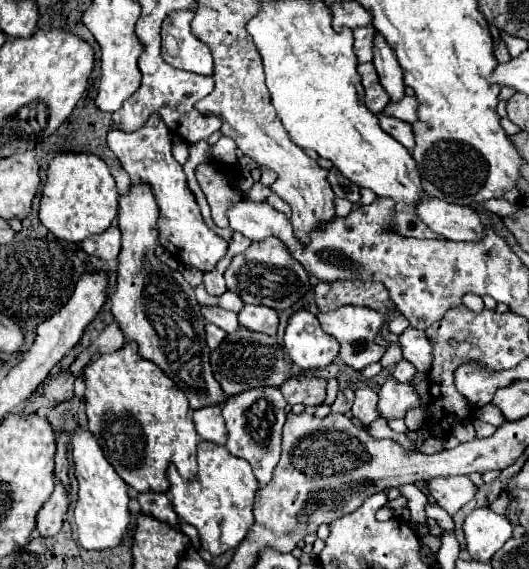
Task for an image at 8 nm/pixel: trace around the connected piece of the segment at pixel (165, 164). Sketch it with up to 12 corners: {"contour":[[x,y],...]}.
{"contour":[[152,118],[112,128],[108,146],[134,182],[150,184],[160,244],[200,272],[228,242],[206,226],[172,132]]}

